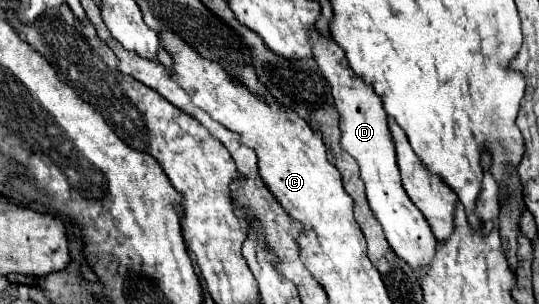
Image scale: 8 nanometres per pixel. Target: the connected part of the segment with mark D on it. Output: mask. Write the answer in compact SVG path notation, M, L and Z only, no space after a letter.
M314 32L312 46L314 46L314 60L318 62L326 80L330 82L334 104L340 114L340 130L342 130L340 146L350 156L354 156L354 160L360 166L360 178L364 180L366 186L370 210L382 224L386 240L396 252L396 256L402 258L420 276L424 272L424 266L428 266L436 254L436 238L424 214L420 214L420 210L412 204L406 190L402 188L400 170L396 164L394 140L388 130L388 114L382 106L382 100L374 94L370 86L362 82L362 78L354 74L354 70L348 66L342 48L336 46L334 40Z

